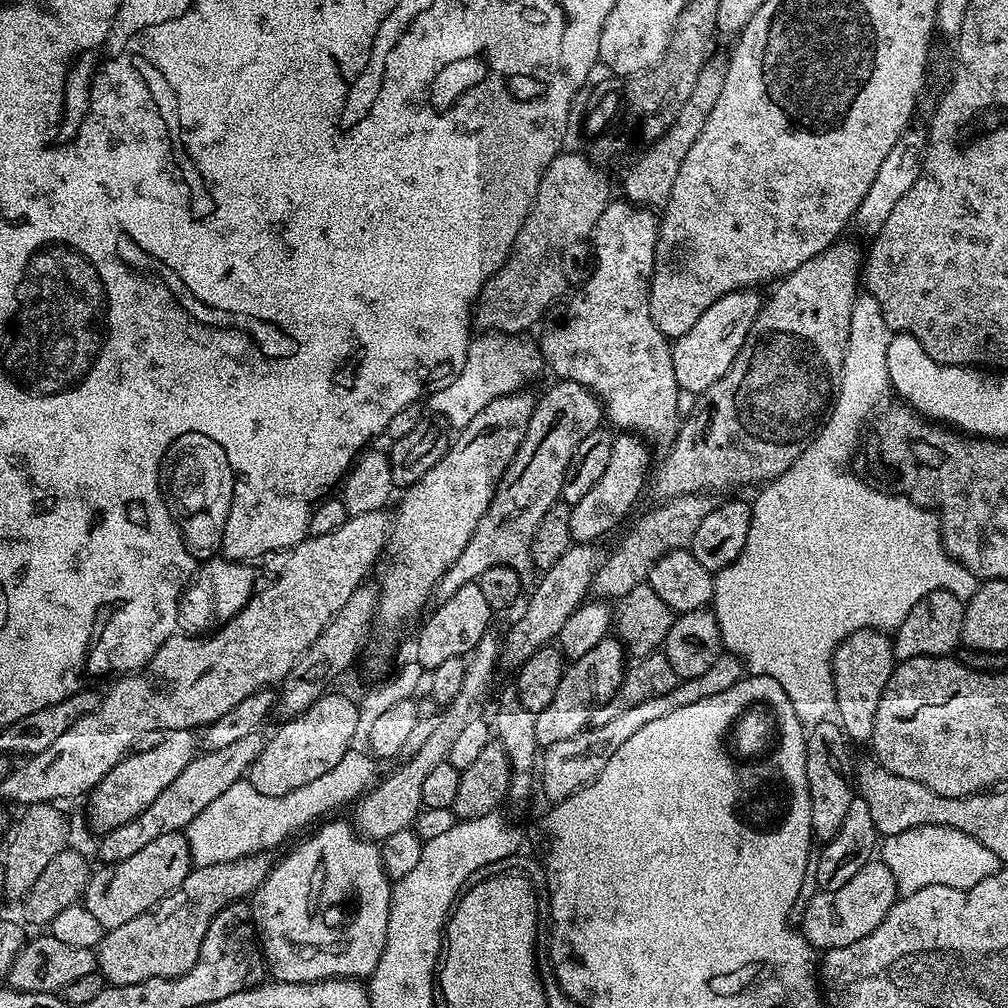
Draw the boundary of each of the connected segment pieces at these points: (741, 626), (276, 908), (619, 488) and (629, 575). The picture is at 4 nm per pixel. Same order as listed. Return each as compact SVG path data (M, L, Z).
M867 294L857 295L854 302L854 310L850 310L850 338L846 342L846 354L840 382L836 389L835 397L830 405L830 411L826 419L821 423L819 432L802 450L800 457L776 480L770 480L759 489L756 501L751 501L752 517L750 518L750 534L746 534L746 544L730 562L730 566L720 569L715 573L712 582L711 607L716 613L716 621L720 627L720 637L724 648L731 655L738 657L744 663L745 669L753 676L769 676L786 690L786 698L790 698L790 706L794 706L794 714L805 726L811 726L829 719L836 710L836 687L832 678L832 655L836 653L836 647L850 634L854 634L863 628L874 628L877 632L887 633L895 630L898 625L910 614L914 606L926 594L946 590L958 600L967 602L975 594L978 587L978 577L973 572L966 570L952 555L944 549L940 542L940 518L931 508L922 508L913 500L907 500L904 496L893 494L879 487L871 488L864 480L859 480L854 473L848 472L848 463L852 460L852 451L856 448L856 439L864 428L864 420L872 416L872 411L880 404L884 391L889 391L888 371L886 370L886 350L890 350L890 342L894 333L886 326L886 318L882 318L882 306L878 306L878 300Z
M331 820L321 823L315 829L317 832L313 836L306 837L297 848L292 849L281 861L278 860L273 865L264 885L250 897L252 923L256 925L256 935L264 954L264 963L271 979L281 984L313 984L319 980L360 980L371 977L378 966L378 958L382 958L382 950L386 946L393 881L388 879L388 874L384 870L381 849L373 841L365 840L349 821L347 824L344 820Z
M620 434L613 439L610 459L602 478L598 478L591 490L568 509L570 534L575 543L595 545L596 540L602 539L607 532L614 531L627 518L628 511L635 506L644 484L646 488L646 479L650 474L648 452L644 447L645 441L635 434Z
M695 492L685 496L675 496L672 500L663 501L659 506L646 513L624 537L616 544L616 549L600 561L599 568L592 576L591 591L597 597L609 601L619 601L627 592L634 590L636 584L647 581L648 571L673 548L688 548L694 538L694 530L706 518L706 514L714 506L711 495Z

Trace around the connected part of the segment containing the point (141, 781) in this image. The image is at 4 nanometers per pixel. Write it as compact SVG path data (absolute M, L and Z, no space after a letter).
M193 729L174 730L165 732L162 742L153 748L145 747L141 750L133 751L131 754L120 760L102 782L93 788L86 797L88 803L88 820L97 828L97 833L103 834L112 831L113 828L122 826L142 814L186 766L198 755L198 736Z

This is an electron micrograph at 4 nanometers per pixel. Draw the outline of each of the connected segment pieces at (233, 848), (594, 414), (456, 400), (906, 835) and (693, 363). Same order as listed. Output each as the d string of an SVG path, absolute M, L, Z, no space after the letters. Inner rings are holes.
M349 750L342 754L338 766L331 768L330 774L314 778L314 782L298 786L298 790L290 790L290 794L277 796L258 794L258 790L254 790L246 778L234 782L230 790L214 798L214 802L210 802L210 806L206 806L206 810L202 810L202 814L198 814L198 818L194 818L194 822L187 826L186 835L193 865L197 868L218 866L259 852L271 853L272 848L278 847L283 840L307 824L315 825L332 814L327 812L344 808L347 804L355 805L361 797L371 792L378 780L375 763L377 761L371 755L360 750Z
M557 379L553 388L548 388L536 401L536 409L530 418L530 425L527 426L526 438L523 439L522 446L519 447L518 454L513 458L506 474L499 480L494 498L483 515L481 522L471 535L470 541L458 556L458 559L446 574L439 579L436 584L435 597L441 601L450 598L459 587L475 583L482 572L490 569L493 565L509 565L521 576L533 571L532 555L530 546L535 540L538 526L550 506L560 500L562 481L565 478L565 468L570 464L570 458L578 448L578 443L592 432L599 429L600 420L602 422L602 405L587 388L578 382Z
M490 332L480 334L480 337L471 341L466 366L462 366L462 374L450 382L442 390L431 393L427 397L426 404L441 416L439 419L445 425L453 424L453 429L464 428L494 398L509 396L512 392L521 391L527 380L532 380L542 372L542 360L538 355L538 344L535 339L528 340L523 344L521 337L516 334L502 332ZM444 420L445 421L444 421ZM448 423L448 424L447 424Z
M918 826L914 830L906 830L902 834L887 837L879 845L879 859L890 870L896 883L896 891L900 896L914 894L914 890L922 890L926 886L950 886L951 888L973 888L982 882L982 878L990 878L1000 871L1002 865L994 854L994 850L986 850L982 842L970 838L970 834L962 834L962 830L954 830L950 826Z
M745 290L743 292L731 292L714 302L686 334L675 337L671 341L672 361L674 362L674 378L678 382L680 391L701 393L706 391L738 358L754 322L758 318L762 307L761 293L756 290Z

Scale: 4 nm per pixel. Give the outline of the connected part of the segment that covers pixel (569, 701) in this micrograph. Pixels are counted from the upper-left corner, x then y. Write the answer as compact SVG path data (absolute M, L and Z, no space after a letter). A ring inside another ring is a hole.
M615 638L598 642L582 658L571 661L565 667L564 677L558 682L558 690L554 690L554 698L546 710L535 713L536 725L534 734L537 745L547 746L554 742L566 742L566 738L574 738L593 723L596 712L620 688L626 671L626 653L623 644Z

